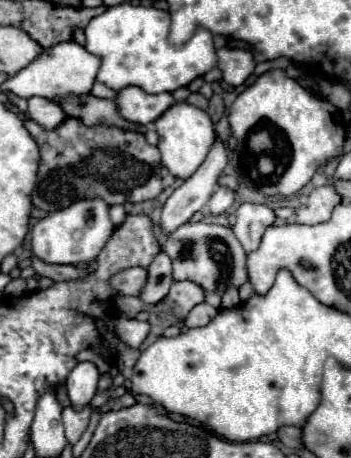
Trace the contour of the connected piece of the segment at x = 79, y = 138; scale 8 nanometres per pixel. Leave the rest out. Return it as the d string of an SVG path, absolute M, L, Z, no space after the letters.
M26 119L24 125L36 139L42 155L42 163L38 169L38 187L32 195L34 205L42 211L68 207L72 203L72 183L74 201L100 197L108 205L124 205L126 201L130 201L130 193L136 189L136 177L138 187L146 189L148 199L154 199L164 189L160 179L160 153L156 147L148 145L144 135L140 133L130 133L104 125L86 127L76 119L66 119L52 131L40 127L32 119Z

